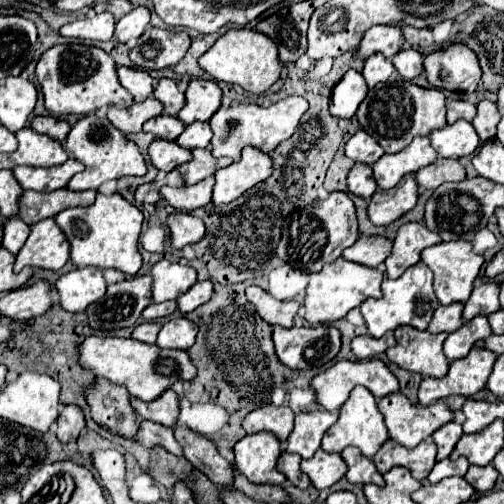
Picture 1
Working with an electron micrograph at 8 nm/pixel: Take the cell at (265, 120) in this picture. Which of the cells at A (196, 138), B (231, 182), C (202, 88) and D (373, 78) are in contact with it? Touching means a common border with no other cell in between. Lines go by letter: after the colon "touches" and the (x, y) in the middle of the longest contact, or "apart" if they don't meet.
A: touches (211, 132)
B: touches (254, 147)
C: touches (214, 113)
D: apart

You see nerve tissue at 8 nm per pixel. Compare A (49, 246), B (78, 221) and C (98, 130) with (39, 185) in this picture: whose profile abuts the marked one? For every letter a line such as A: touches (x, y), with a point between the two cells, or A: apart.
A: apart
B: apart
C: touches (78, 172)

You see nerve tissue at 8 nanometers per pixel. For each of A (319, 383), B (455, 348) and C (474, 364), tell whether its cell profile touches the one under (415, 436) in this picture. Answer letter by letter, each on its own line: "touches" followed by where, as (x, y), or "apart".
A: touches (388, 394)
B: apart
C: touches (430, 404)

